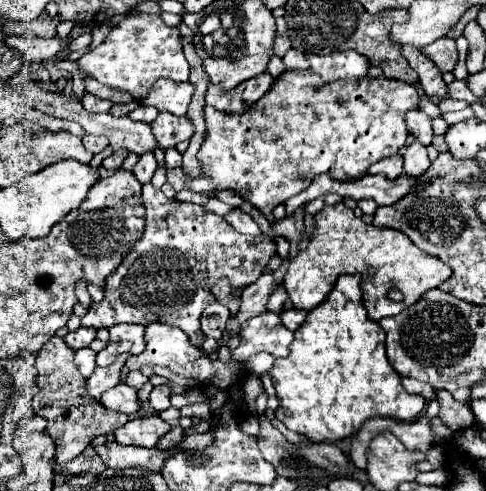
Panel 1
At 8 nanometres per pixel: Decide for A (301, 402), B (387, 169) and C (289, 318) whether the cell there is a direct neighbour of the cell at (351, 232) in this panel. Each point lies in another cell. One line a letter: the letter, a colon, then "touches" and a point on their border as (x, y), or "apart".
A: touches (361, 295)
B: apart
C: touches (300, 309)

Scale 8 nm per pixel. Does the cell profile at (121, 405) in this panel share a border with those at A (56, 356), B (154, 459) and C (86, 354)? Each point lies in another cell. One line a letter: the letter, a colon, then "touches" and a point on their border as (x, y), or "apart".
A: touches (111, 410)
B: apart
C: apart

